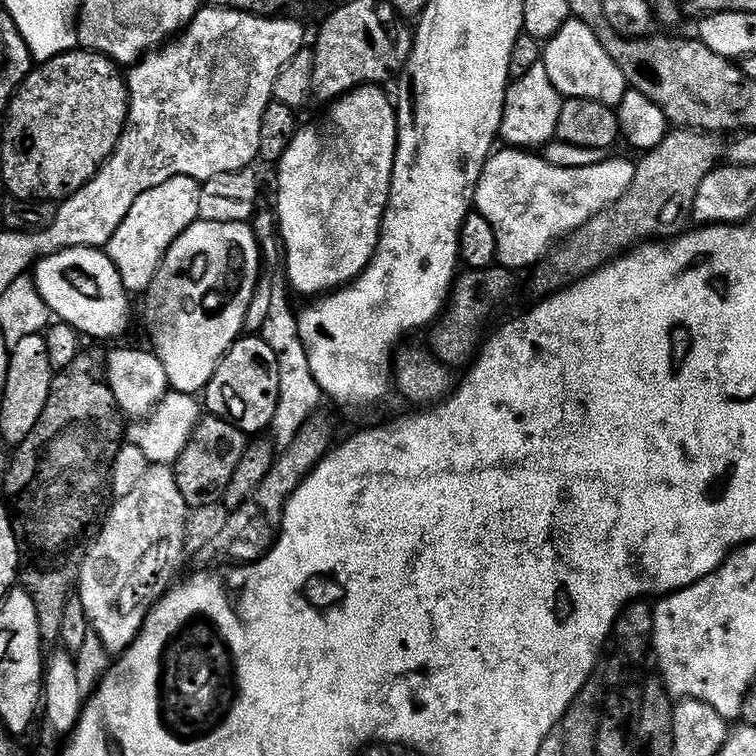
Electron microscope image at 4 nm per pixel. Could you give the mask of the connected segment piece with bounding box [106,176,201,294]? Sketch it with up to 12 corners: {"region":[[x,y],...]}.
{"region":[[175,176],[130,206],[106,246],[128,293],[147,293],[200,219],[201,181]]}

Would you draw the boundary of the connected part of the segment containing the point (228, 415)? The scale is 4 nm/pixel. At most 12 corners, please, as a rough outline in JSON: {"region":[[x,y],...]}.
{"region":[[237,340],[202,393],[211,415],[245,434],[271,429],[276,352]]}

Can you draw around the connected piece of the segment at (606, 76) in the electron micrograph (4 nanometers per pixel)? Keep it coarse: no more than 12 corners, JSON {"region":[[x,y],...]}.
{"region":[[582,21],[542,48],[561,97],[616,108],[622,70]]}

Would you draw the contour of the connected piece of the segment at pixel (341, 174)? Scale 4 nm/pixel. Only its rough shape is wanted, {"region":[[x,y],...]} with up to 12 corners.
{"region":[[347,92],[278,163],[288,280],[351,284],[380,241],[397,105]]}

